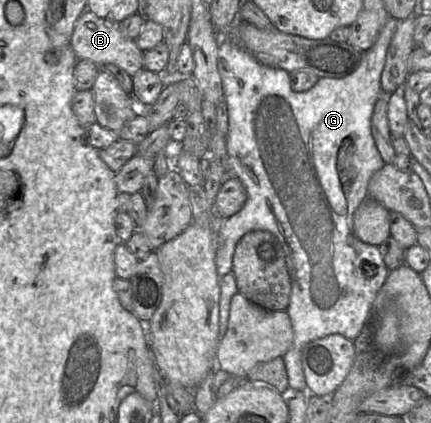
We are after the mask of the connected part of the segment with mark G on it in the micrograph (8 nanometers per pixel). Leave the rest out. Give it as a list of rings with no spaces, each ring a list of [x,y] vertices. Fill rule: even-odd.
[[[390,17],[382,30],[380,31],[376,42],[367,50],[362,52],[359,66],[351,74],[342,78],[320,77],[317,83],[307,91],[297,92],[291,88],[290,73],[286,70],[265,66],[257,61],[234,36],[225,37],[219,35],[220,43],[218,48],[217,66],[222,80],[224,101],[227,105],[227,113],[229,120],[229,128],[226,135],[226,146],[228,157],[231,163],[231,177],[237,177],[244,185],[247,191],[247,200],[240,211],[227,218],[219,231],[216,233],[217,249],[215,256],[216,270],[219,277],[232,271],[232,259],[235,247],[238,241],[248,232],[254,230],[266,230],[273,233],[281,242],[284,253],[287,271],[291,284],[291,293],[289,304],[286,312],[290,318],[293,328],[293,343],[290,349],[283,356],[284,365],[287,372],[288,386],[290,391],[307,391],[303,367],[302,367],[302,351],[310,341],[323,338],[331,334],[340,334],[349,340],[355,340],[368,321],[373,302],[383,286],[390,270],[386,267],[378,246],[369,245],[362,242],[356,237],[353,231],[353,214],[366,199],[368,195],[368,182],[371,176],[383,167],[385,164],[376,147],[372,136],[371,119],[375,103],[382,96],[381,90],[381,74],[385,66],[388,47],[391,43],[392,36],[396,31],[399,20]],[[344,141],[344,158],[351,161],[355,169],[355,178],[343,181],[338,169],[338,157],[341,145]]]

